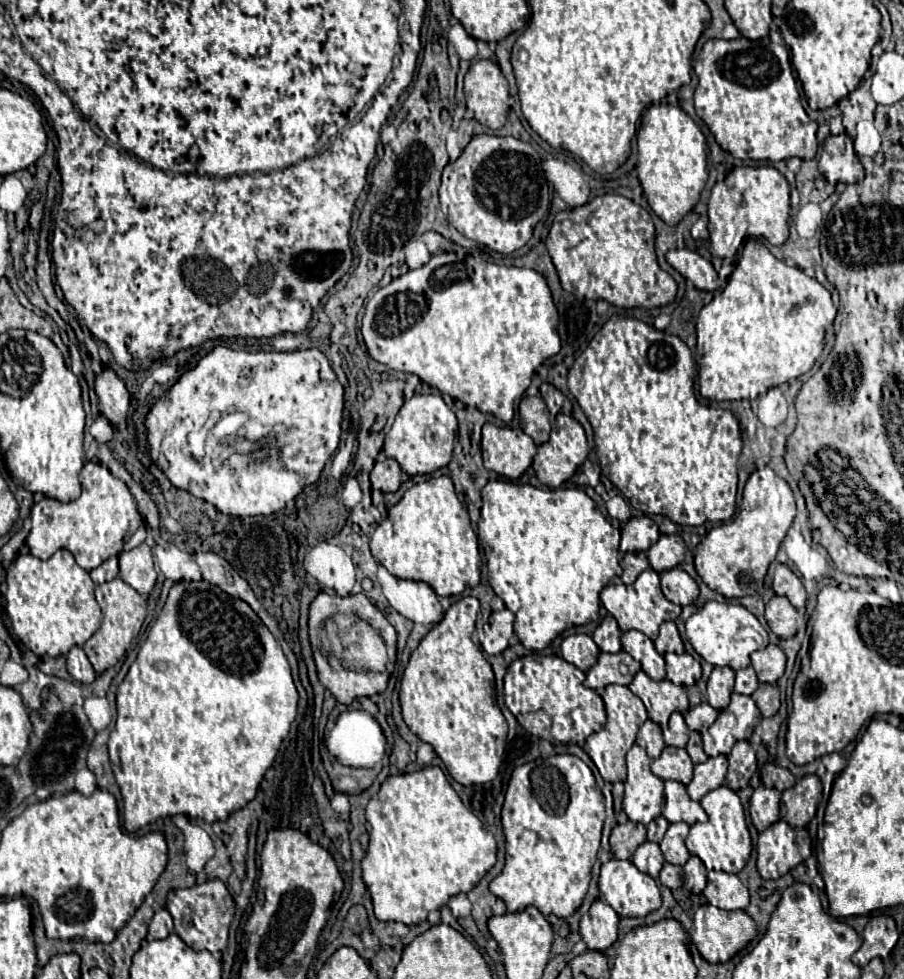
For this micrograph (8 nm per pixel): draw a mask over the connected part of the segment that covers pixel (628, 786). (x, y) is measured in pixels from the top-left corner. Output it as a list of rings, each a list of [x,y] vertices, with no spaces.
[[[637,743],[627,753],[623,811],[633,823],[647,825],[661,815],[663,779],[651,773],[651,759]]]

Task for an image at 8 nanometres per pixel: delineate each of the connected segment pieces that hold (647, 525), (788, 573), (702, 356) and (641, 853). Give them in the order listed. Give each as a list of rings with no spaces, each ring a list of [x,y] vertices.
[[[631,517],[621,529],[621,551],[647,551],[659,539],[659,529],[649,517]]]
[[[779,563],[775,569],[773,589],[777,595],[785,595],[795,609],[805,607],[805,587],[801,579],[783,563]]]
[[[749,238],[743,245],[741,259],[729,277],[727,287],[717,293],[697,315],[697,365],[699,365],[699,393],[711,401],[755,399],[771,387],[797,379],[807,373],[825,345],[825,334],[833,331],[835,305],[831,293],[799,267],[771,255],[759,241]]]
[[[651,841],[641,843],[637,847],[637,851],[633,853],[633,859],[631,861],[637,865],[637,869],[641,869],[643,873],[649,873],[653,879],[659,877],[659,871],[661,871],[661,867],[665,863],[659,845],[657,843],[651,843]]]

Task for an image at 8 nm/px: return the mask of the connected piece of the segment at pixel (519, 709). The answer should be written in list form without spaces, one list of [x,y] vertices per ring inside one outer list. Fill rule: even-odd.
[[[533,653],[517,657],[507,667],[505,705],[525,731],[553,745],[585,745],[585,739],[599,731],[607,719],[603,699],[593,689],[585,687],[585,673],[557,655]]]

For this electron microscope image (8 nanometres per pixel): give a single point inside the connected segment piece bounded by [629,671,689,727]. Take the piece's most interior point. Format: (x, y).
(661, 698)

